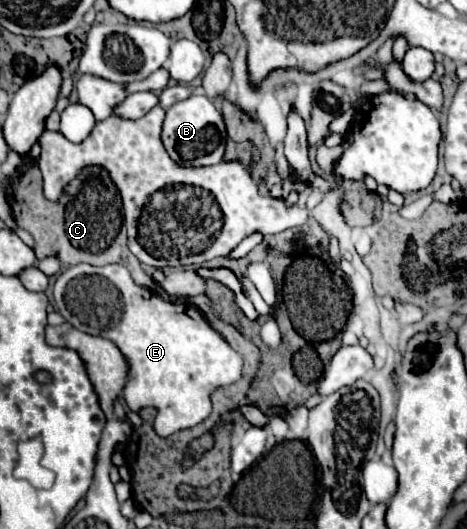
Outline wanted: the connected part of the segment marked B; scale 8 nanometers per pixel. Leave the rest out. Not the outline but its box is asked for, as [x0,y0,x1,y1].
[162,95,226,167]

